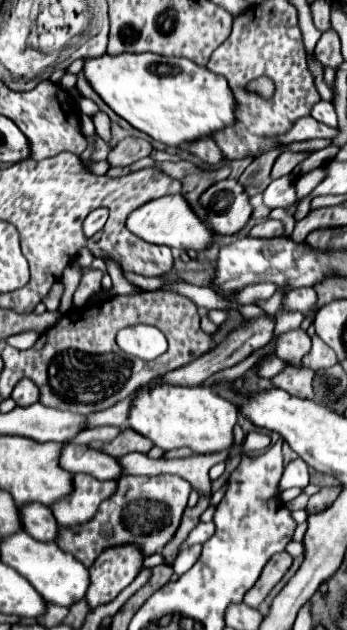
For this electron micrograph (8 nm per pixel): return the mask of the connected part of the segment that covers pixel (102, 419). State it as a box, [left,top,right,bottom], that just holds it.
[86,394,134,426]

